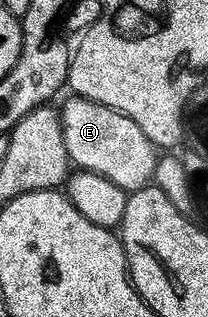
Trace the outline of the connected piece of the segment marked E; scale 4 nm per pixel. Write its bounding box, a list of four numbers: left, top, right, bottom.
[58,95,158,191]

